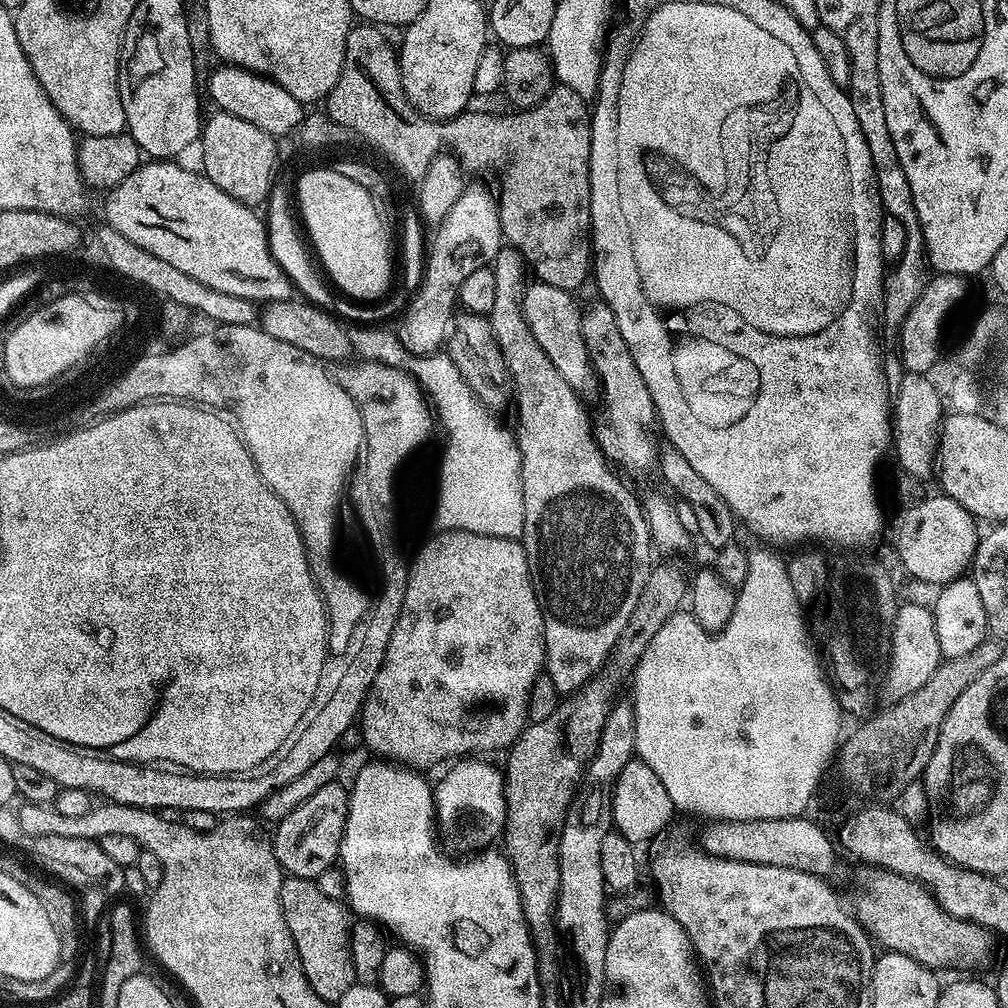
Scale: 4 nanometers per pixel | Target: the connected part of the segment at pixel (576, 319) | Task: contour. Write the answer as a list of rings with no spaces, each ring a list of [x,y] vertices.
[[[535,281],[525,289],[523,312],[535,341],[545,351],[547,358],[554,364],[562,378],[566,380],[566,384],[586,404],[594,401],[597,403],[602,394],[600,379],[594,370],[586,342],[583,341],[582,308],[575,295],[560,287]]]

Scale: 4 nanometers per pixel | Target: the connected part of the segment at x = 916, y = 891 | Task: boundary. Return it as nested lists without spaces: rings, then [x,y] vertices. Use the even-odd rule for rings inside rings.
[[[877,866],[861,868],[856,876],[854,917],[881,949],[906,954],[933,970],[957,968],[960,974],[975,973],[975,968],[991,962],[994,936],[987,928],[944,910],[919,880]]]

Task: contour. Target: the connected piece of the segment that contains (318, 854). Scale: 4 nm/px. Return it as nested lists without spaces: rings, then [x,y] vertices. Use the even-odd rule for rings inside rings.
[[[333,782],[322,786],[318,794],[306,798],[298,810],[286,814],[271,833],[272,849],[278,858],[280,867],[288,876],[297,876],[315,880],[322,870],[333,867],[339,861],[340,847],[344,837],[344,827],[348,817],[349,789]],[[276,832],[276,833],[275,833]]]

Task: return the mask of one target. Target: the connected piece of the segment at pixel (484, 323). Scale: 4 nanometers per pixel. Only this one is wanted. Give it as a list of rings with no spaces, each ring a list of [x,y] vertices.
[[[464,310],[455,317],[446,341],[447,355],[451,356],[454,366],[458,366],[460,377],[470,386],[472,393],[477,396],[481,404],[489,409],[509,407],[510,377],[508,367],[502,358],[502,350],[496,341],[492,323],[487,315]]]

